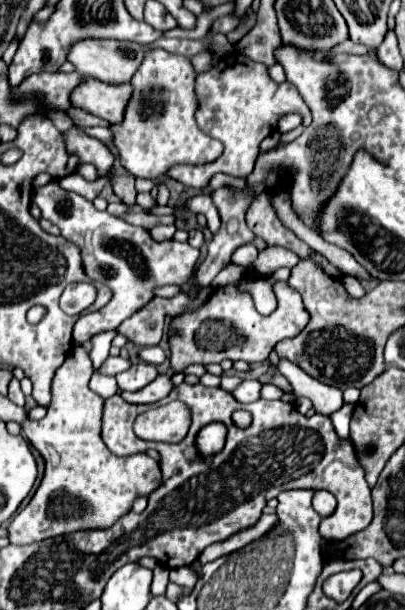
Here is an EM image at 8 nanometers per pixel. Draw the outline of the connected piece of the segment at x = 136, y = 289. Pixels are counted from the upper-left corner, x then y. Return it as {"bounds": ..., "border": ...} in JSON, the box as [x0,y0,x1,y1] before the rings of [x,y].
{"bounds":[34,182,200,344],"border":[[[50,182],[42,188],[36,188],[34,202],[42,210],[42,218],[54,222],[62,230],[66,240],[82,248],[82,260],[88,278],[104,282],[114,292],[114,298],[102,310],[84,312],[84,316],[78,318],[74,326],[76,344],[84,344],[100,332],[118,328],[128,316],[132,316],[136,310],[140,310],[144,304],[152,300],[154,288],[166,284],[180,286],[192,278],[200,252],[192,248],[188,242],[156,242],[148,236],[148,230],[132,226],[108,212],[98,212],[92,206],[92,202],[88,202],[80,194],[62,190],[58,182]]]}

